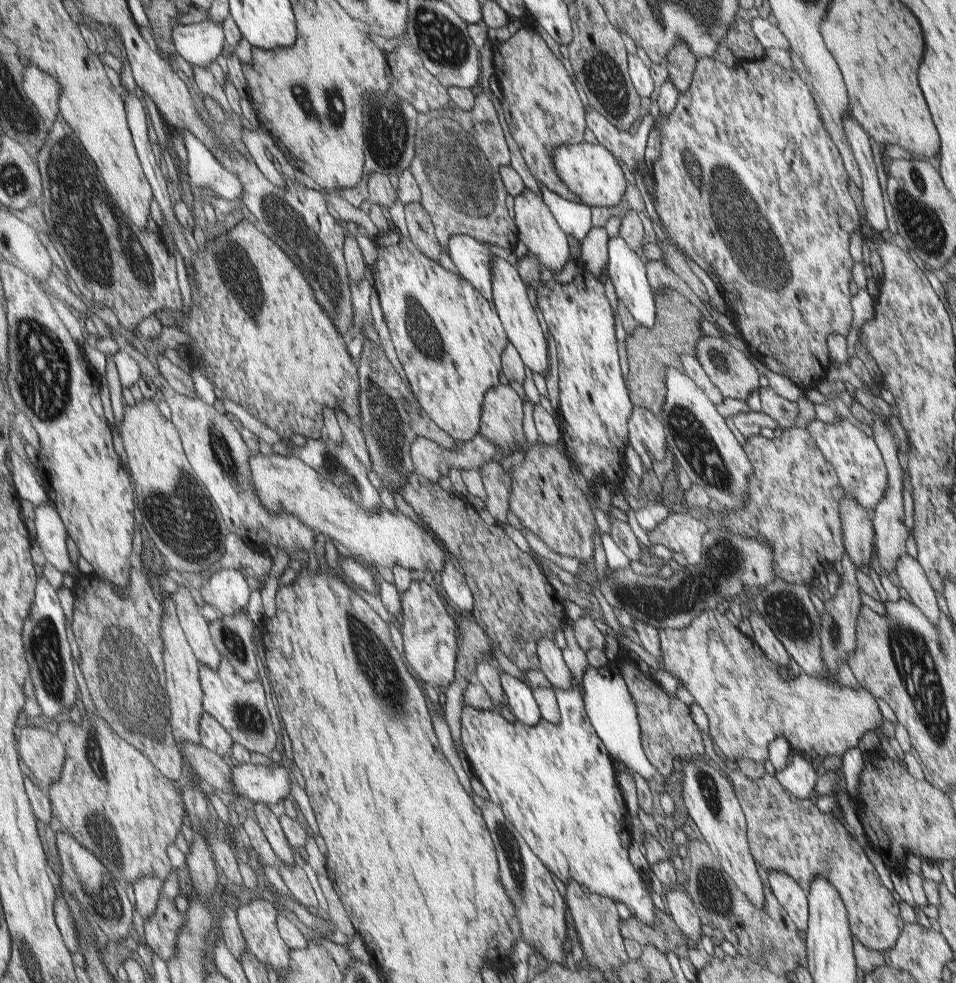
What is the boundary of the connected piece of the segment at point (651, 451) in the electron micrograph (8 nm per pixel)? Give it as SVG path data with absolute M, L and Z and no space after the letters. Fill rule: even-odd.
M633 406L627 418L627 440L639 457L642 469L657 472L657 460L663 460L663 450L665 450L665 434L658 417L653 416L645 408Z

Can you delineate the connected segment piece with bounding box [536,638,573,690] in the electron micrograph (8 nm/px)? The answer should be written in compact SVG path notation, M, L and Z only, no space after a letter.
M543 638L539 640L538 646L538 664L543 676L550 682L552 688L559 690L571 690L571 674L561 658L561 650L557 648L554 642Z

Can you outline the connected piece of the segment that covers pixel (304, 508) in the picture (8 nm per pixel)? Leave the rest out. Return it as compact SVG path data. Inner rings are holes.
M254 453L251 470L257 494L263 506L273 514L289 512L298 517L316 533L340 542L355 556L368 562L391 568L401 566L405 570L430 570L435 575L446 562L443 544L431 532L401 514L399 510L389 512L383 505L373 512L355 504L354 497L334 481L323 478L317 470L311 469L299 457L281 456L281 454L263 455Z

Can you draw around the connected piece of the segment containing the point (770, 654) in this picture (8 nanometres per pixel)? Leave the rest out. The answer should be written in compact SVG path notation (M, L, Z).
M756 611L749 614L747 618L753 631L751 639L762 649L767 660L770 660L778 667L786 667L789 656L787 656L783 645L775 638L773 632L769 630L769 626L765 624L763 618Z

